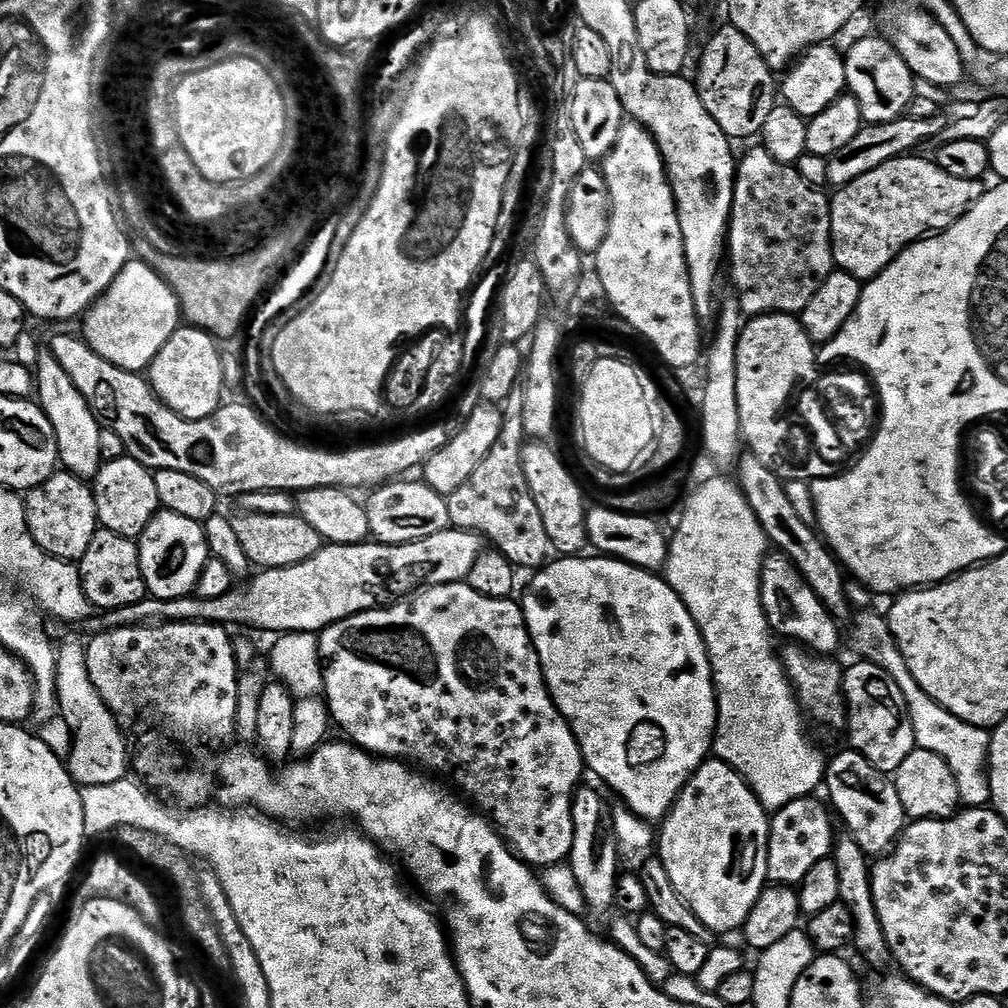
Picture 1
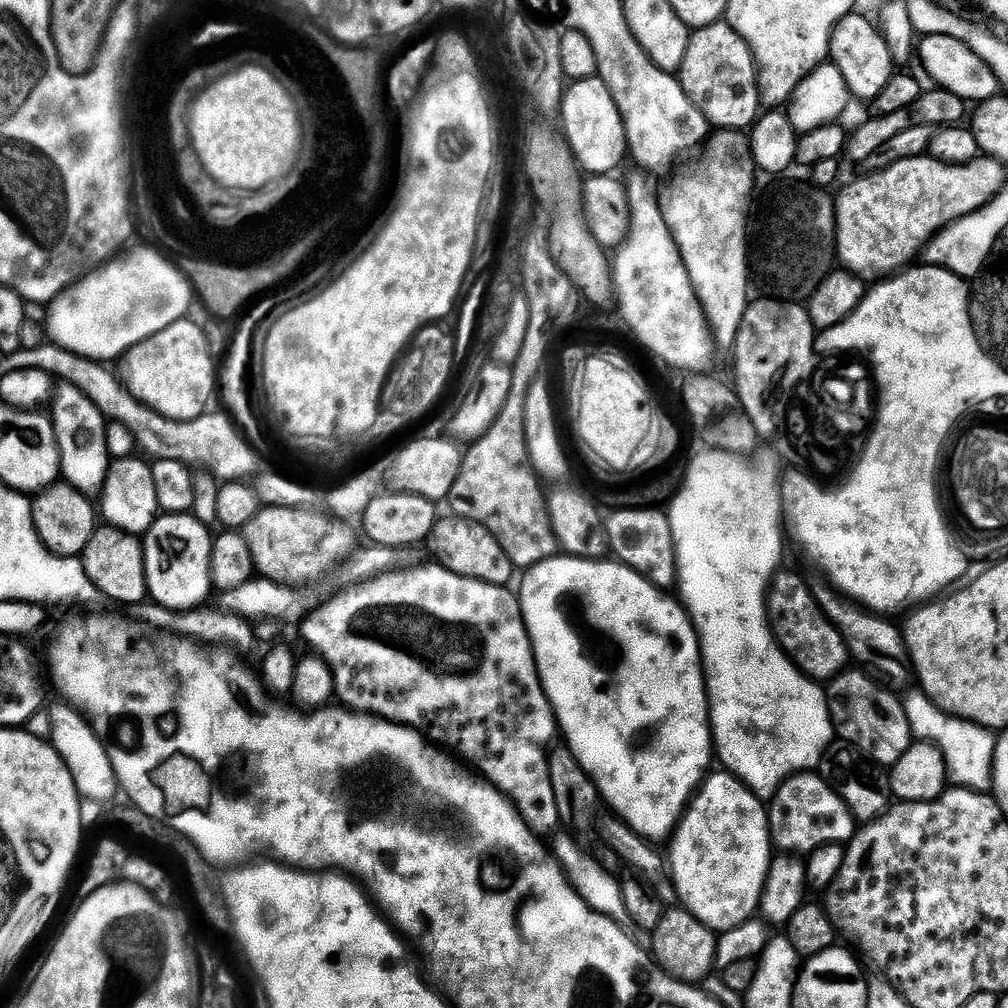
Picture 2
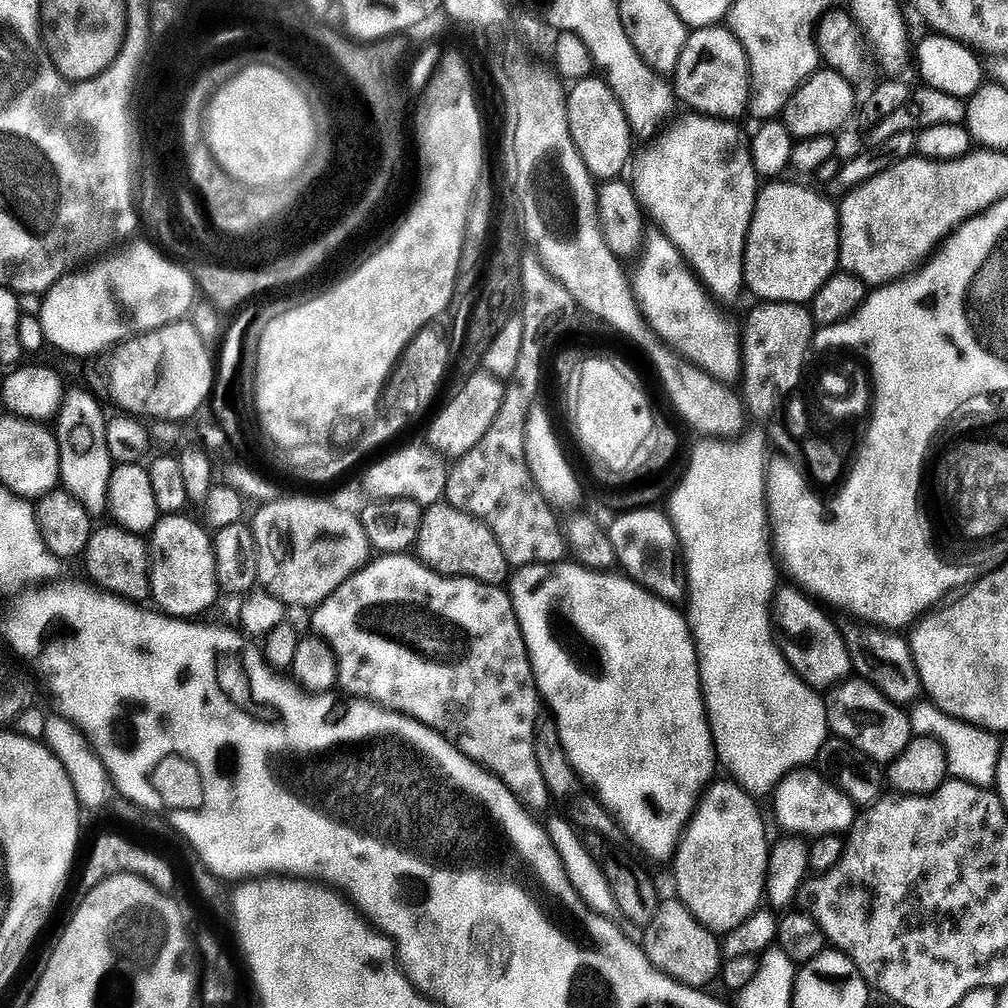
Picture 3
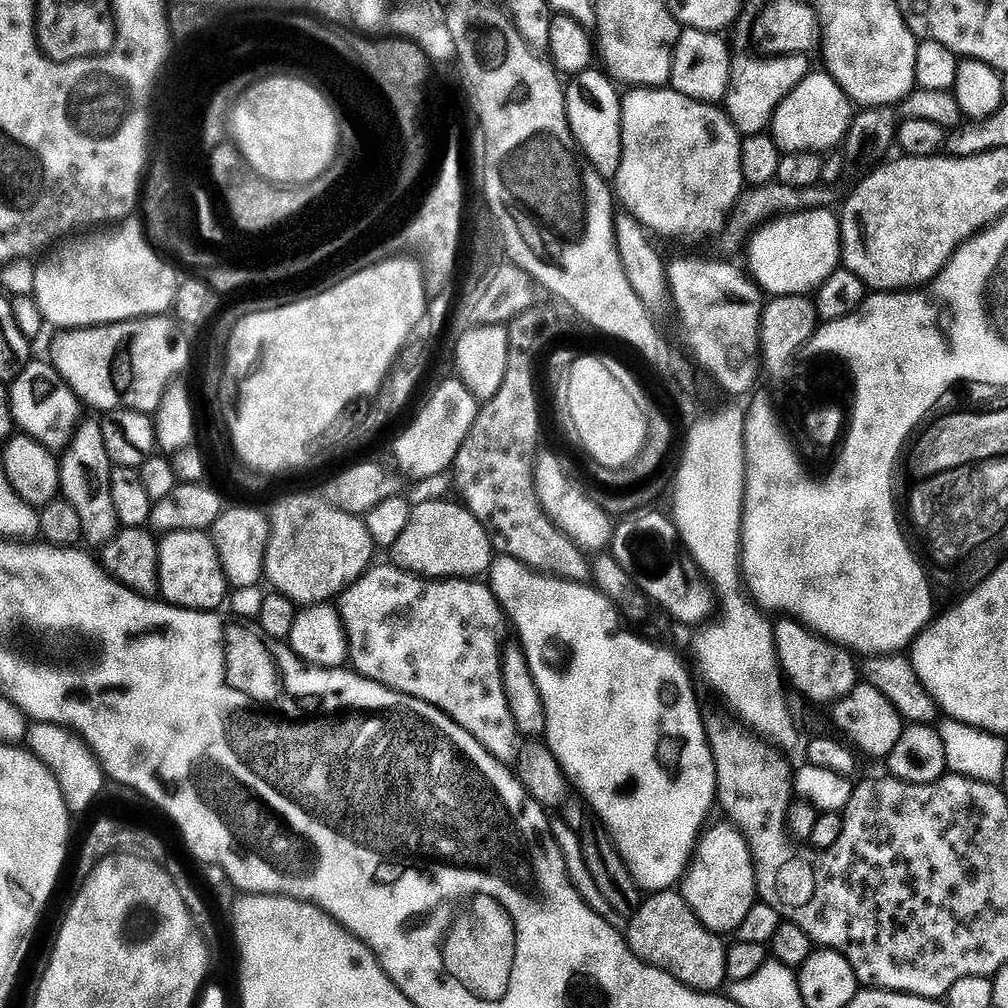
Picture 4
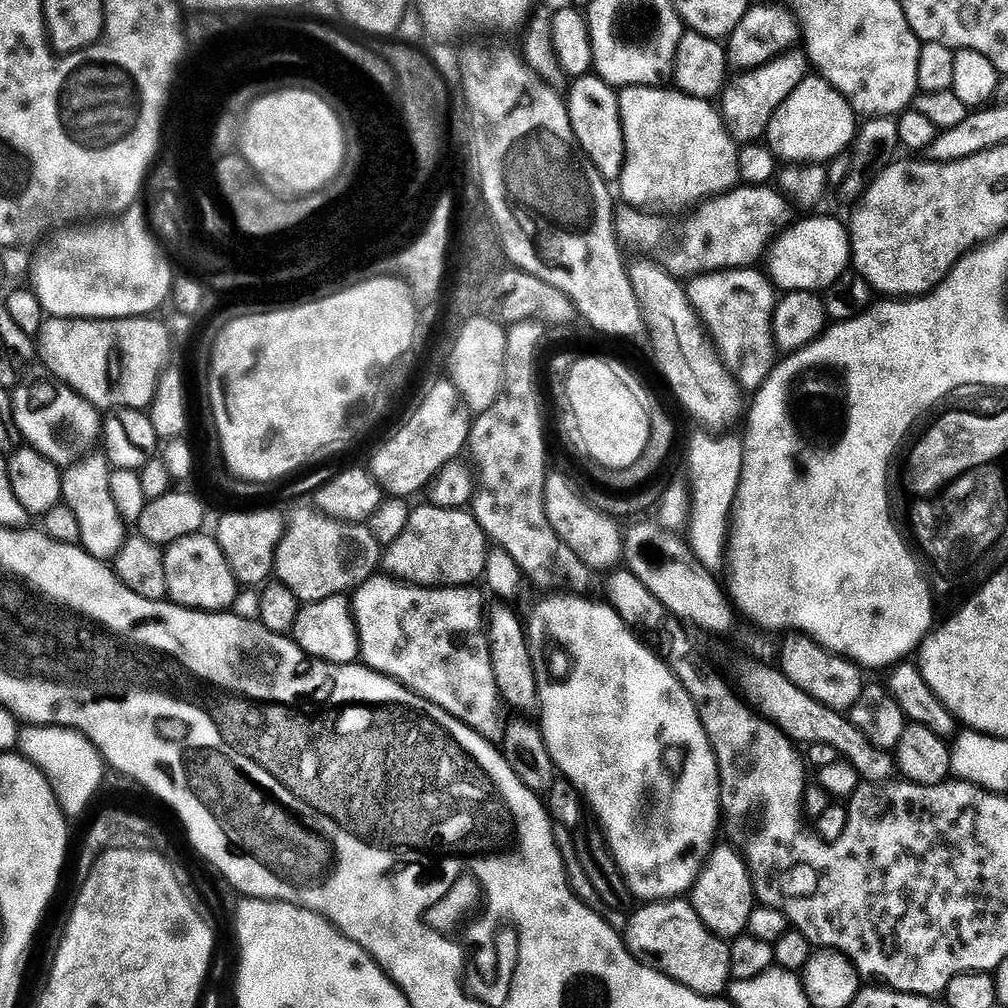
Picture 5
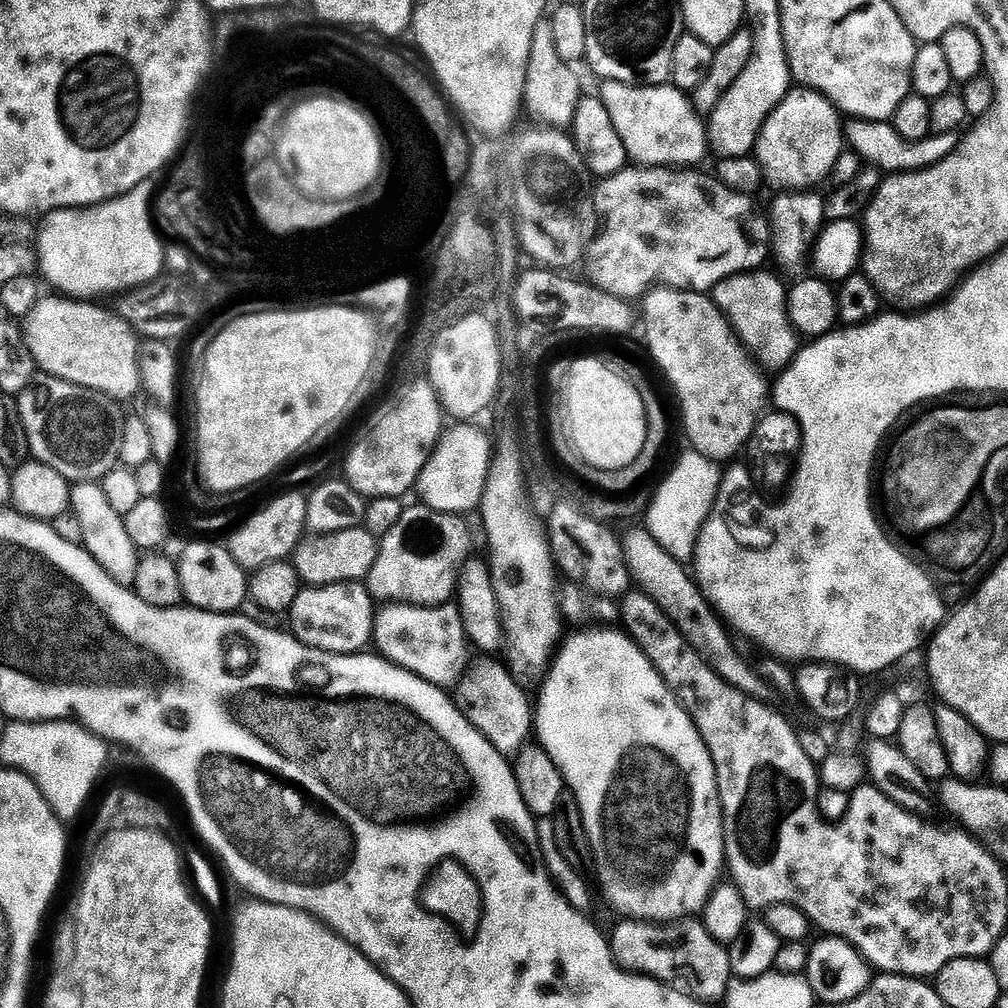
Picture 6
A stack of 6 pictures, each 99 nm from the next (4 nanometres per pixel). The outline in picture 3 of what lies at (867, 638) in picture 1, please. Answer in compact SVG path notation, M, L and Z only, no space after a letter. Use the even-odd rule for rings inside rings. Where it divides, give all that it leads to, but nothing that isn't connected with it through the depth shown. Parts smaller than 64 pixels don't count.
M931 702L915 705L909 720L915 735L933 736L943 744L947 751L949 775L953 779L965 780L969 784L987 788L995 783L1002 751L1002 745L998 742L999 737L995 733L984 728L974 727L961 720L955 720L945 715L939 707Z

